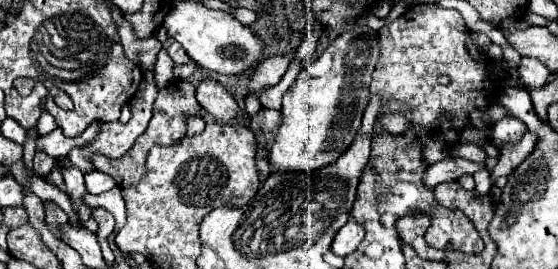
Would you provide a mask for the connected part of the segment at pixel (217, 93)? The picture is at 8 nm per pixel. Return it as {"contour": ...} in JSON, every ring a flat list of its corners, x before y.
{"contour":[[204,78,196,86,196,100,216,120,232,120,240,114,240,108,232,94,214,78]]}

